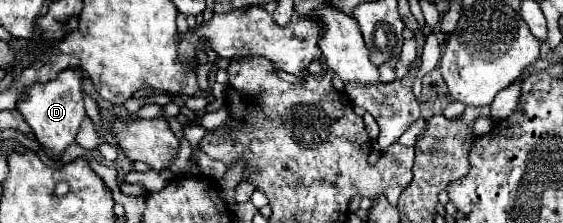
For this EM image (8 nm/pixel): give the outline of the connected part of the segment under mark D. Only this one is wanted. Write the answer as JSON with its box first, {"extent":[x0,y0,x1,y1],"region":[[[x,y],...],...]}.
{"extent":[17,68,85,160],"region":[[[67,68],[57,74],[55,80],[49,80],[47,84],[33,84],[31,90],[25,92],[23,102],[17,104],[17,110],[23,114],[25,122],[33,128],[37,142],[43,146],[49,158],[59,160],[65,148],[75,142],[75,134],[85,120],[85,108],[83,108],[83,92],[81,92],[81,78],[83,72],[77,68]]]}

